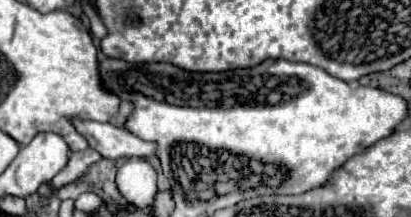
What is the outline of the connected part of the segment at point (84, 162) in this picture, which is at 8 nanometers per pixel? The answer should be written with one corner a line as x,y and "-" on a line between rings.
87,147
85,151
79,151
79,153
71,153
67,167
65,167
61,173
55,175
55,179
51,181
51,185
63,187
63,185
75,181
77,177
81,177
81,175
83,175
95,161
99,161
99,159
101,159
101,155
97,155
91,147

